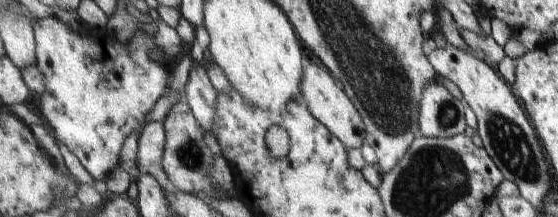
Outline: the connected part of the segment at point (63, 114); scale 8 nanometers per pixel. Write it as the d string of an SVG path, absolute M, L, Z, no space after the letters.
M55 17L38 19L33 28L37 40L37 67L45 76L45 89L40 100L41 118L94 180L104 181L118 166L126 138L141 129L144 132L147 116L171 87L168 86L168 82L172 82L170 74L164 63L150 58L150 52L157 44L139 29L129 42L120 43L110 29L86 26L83 33Z

